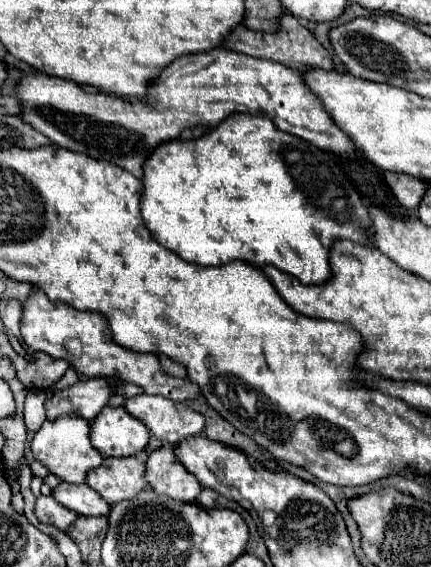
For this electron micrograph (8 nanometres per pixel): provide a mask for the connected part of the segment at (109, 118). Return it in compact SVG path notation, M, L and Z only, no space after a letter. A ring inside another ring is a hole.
M228 49L186 55L170 63L160 73L160 79L150 85L150 91L156 91L156 105L134 97L128 103L106 93L86 93L72 81L44 73L26 75L16 87L16 95L24 103L20 117L50 137L52 143L118 165L138 179L142 179L142 167L150 153L162 143L178 139L184 127L204 125L214 129L234 113L266 115L280 131L344 159L354 159L358 153L352 139L338 129L322 99L306 87L302 73L270 59L256 59Z

